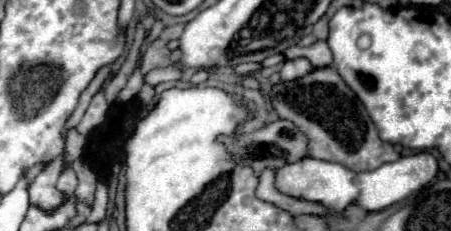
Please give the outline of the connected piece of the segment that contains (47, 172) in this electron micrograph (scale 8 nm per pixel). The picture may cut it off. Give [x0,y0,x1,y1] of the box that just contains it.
[29,156,65,212]

